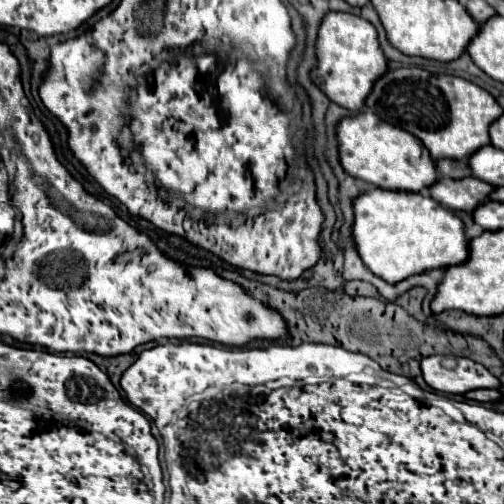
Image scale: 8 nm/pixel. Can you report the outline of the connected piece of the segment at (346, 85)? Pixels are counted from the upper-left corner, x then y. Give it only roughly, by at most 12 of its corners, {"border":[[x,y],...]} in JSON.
{"border":[[328,13],[314,83],[332,103],[362,111],[388,71],[374,25]]}

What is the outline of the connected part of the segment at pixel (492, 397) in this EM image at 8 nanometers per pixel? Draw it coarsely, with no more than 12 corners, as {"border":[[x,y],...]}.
{"border":[[474,389],[464,397],[484,403],[498,401],[502,395],[496,389]]}

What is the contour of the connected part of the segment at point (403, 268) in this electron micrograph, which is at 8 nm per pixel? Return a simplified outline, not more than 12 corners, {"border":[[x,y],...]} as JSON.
{"border":[[428,193],[354,199],[362,261],[390,285],[470,255]]}

